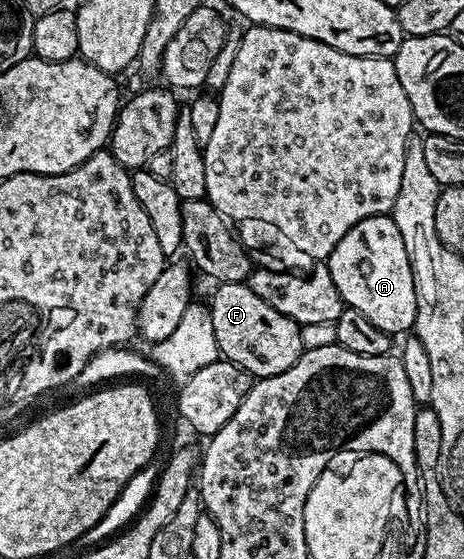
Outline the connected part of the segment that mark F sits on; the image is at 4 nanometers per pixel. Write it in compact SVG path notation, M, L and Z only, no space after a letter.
M222 282L216 289L207 305L217 349L224 361L242 366L250 376L258 379L287 372L291 364L301 359L301 327L295 320L283 316L283 312L275 312L267 300L259 300L245 282Z

